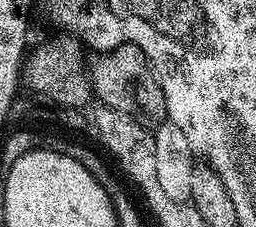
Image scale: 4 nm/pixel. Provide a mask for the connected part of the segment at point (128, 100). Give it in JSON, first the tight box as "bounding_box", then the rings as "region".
{"bounding_box":[88,43,167,126],"region":[[[124,43],[119,48],[109,49],[108,54],[98,54],[89,65],[88,75],[90,77],[90,87],[93,95],[99,96],[101,103],[112,110],[120,110],[120,114],[128,114],[140,124],[147,126],[157,126],[167,119],[166,103],[162,87],[158,85],[158,78],[154,75],[151,61],[147,60],[146,55],[134,44]]]}

